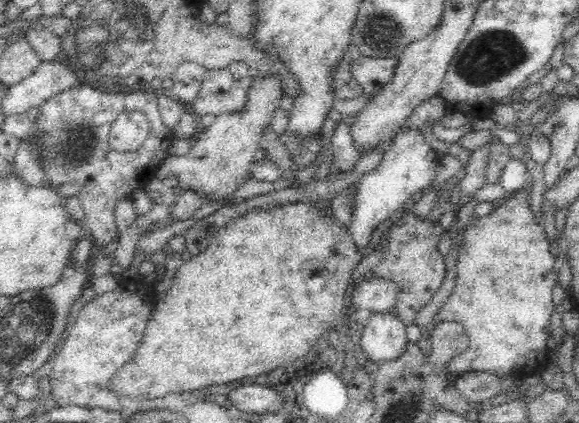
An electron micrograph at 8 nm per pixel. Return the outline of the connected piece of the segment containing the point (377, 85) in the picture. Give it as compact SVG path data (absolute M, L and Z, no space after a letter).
M362 55L351 61L351 74L361 85L363 94L377 94L393 79L398 56L372 58Z

